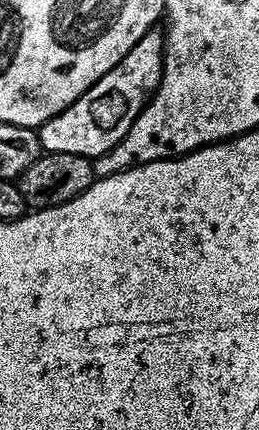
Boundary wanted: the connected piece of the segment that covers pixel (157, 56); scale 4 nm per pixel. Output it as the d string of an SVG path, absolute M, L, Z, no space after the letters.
M152 30L145 33L85 94L81 94L63 112L58 112L51 120L39 125L39 141L43 152L60 152L61 154L81 154L88 158L104 156L122 142L125 134L139 117L143 105L159 86L163 76L163 42L162 31Z

